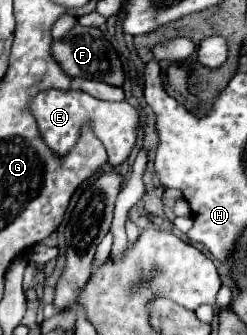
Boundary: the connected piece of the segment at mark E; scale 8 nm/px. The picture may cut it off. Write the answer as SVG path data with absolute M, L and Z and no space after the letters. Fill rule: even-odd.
M72 86L70 92L60 92L58 88L44 90L44 92L36 94L30 104L32 104L32 114L38 122L38 130L40 130L44 144L58 158L66 156L74 148L76 140L80 138L80 128L84 128L84 124L92 126L92 132L96 132L98 140L102 140L102 144L108 152L110 168L118 168L130 156L130 152L136 144L140 116L138 116L138 110L134 106L130 106L128 102L104 102L104 100L98 100L98 98L82 92L80 88Z

